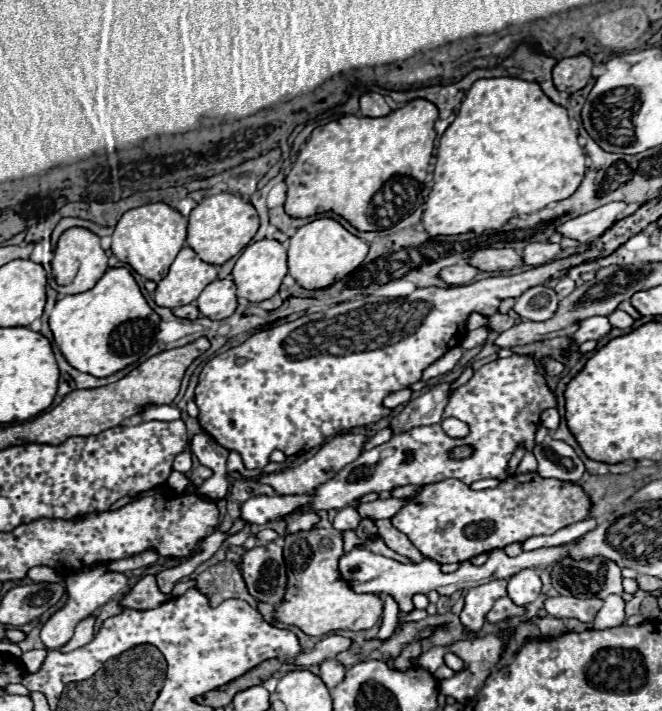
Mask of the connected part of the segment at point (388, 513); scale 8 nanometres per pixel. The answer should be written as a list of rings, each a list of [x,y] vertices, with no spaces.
[[[388,498],[388,500],[376,500],[368,504],[358,504],[358,512],[362,518],[392,518],[406,500],[402,498]]]

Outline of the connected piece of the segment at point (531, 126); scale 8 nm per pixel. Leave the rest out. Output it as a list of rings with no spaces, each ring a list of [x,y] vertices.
[[[488,78],[488,80],[474,82],[474,86],[468,90],[468,94],[460,106],[460,112],[456,114],[456,120],[448,126],[448,130],[440,138],[436,158],[438,158],[438,162],[434,166],[434,186],[426,200],[426,210],[422,216],[422,224],[430,236],[456,236],[456,234],[466,234],[466,232],[482,234],[488,230],[500,230],[504,224],[508,224],[516,216],[538,212],[538,210],[546,208],[548,202],[566,200],[568,196],[572,196],[578,190],[578,186],[582,184],[584,174],[586,174],[586,154],[584,154],[584,148],[578,144],[578,132],[570,126],[566,108],[554,104],[536,82],[526,82],[520,78]]]

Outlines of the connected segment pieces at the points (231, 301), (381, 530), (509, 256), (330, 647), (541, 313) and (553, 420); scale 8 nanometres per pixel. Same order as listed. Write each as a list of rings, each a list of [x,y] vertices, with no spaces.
[[[230,278],[210,282],[196,300],[202,316],[210,320],[230,318],[236,310],[236,286]]]
[[[374,520],[374,524],[378,528],[376,536],[382,538],[388,548],[392,548],[394,552],[406,556],[412,564],[420,564],[422,560],[426,560],[426,556],[420,554],[420,550],[416,550],[416,546],[408,540],[408,536],[402,534],[400,530],[396,530],[390,520]]]
[[[484,248],[472,256],[472,264],[480,270],[486,270],[486,272],[496,272],[496,270],[510,272],[518,266],[524,266],[524,258],[514,248],[502,248],[502,250]]]
[[[332,634],[332,636],[326,636],[322,638],[312,650],[306,650],[304,654],[300,654],[300,658],[296,658],[294,662],[298,666],[312,666],[312,664],[320,664],[324,660],[330,660],[330,658],[336,658],[338,652],[344,652],[346,648],[350,646],[350,640],[344,638],[344,636],[338,636],[338,634]]]
[[[534,286],[526,290],[518,300],[514,310],[522,320],[548,320],[558,308],[558,296],[548,286]]]
[[[546,410],[546,412],[542,414],[542,426],[546,426],[548,430],[556,430],[558,424],[560,424],[560,414],[558,414],[558,410]]]

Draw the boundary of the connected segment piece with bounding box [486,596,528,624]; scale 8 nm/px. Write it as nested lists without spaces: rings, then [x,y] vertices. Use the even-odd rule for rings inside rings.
[[[504,596],[504,598],[498,598],[498,600],[494,602],[492,610],[486,614],[486,622],[498,624],[498,622],[508,620],[508,618],[522,618],[526,612],[528,612],[526,608],[514,604],[508,596]]]

